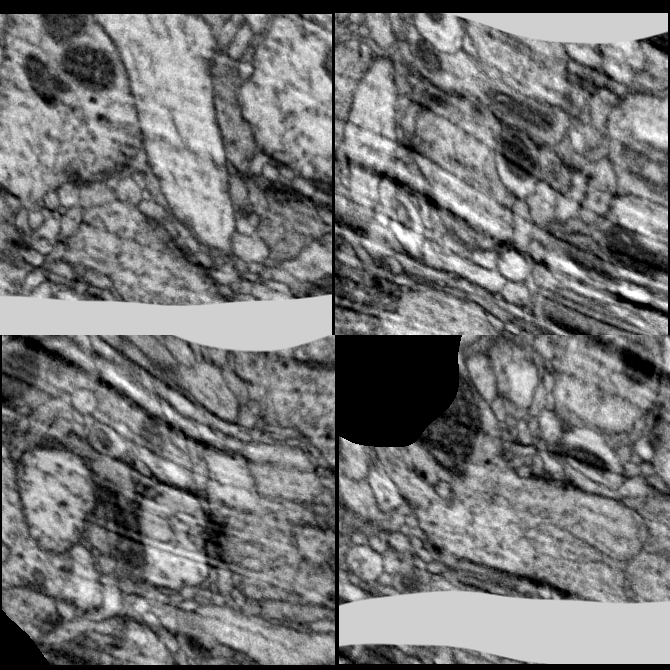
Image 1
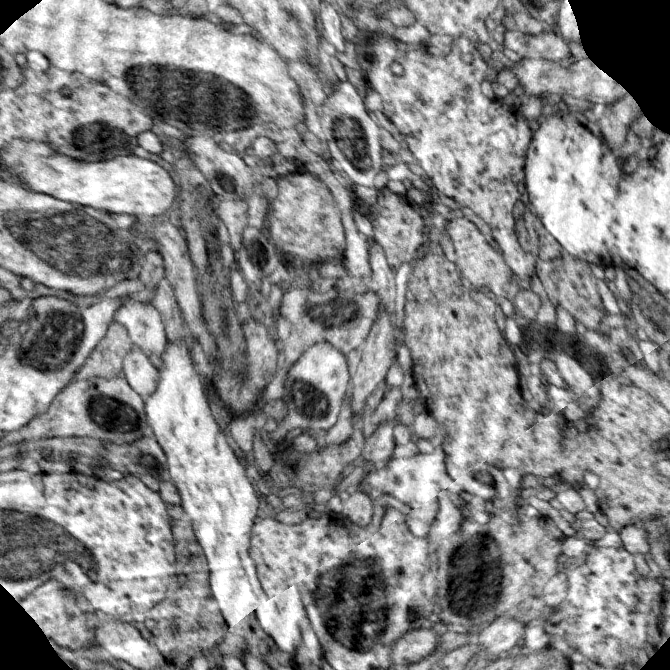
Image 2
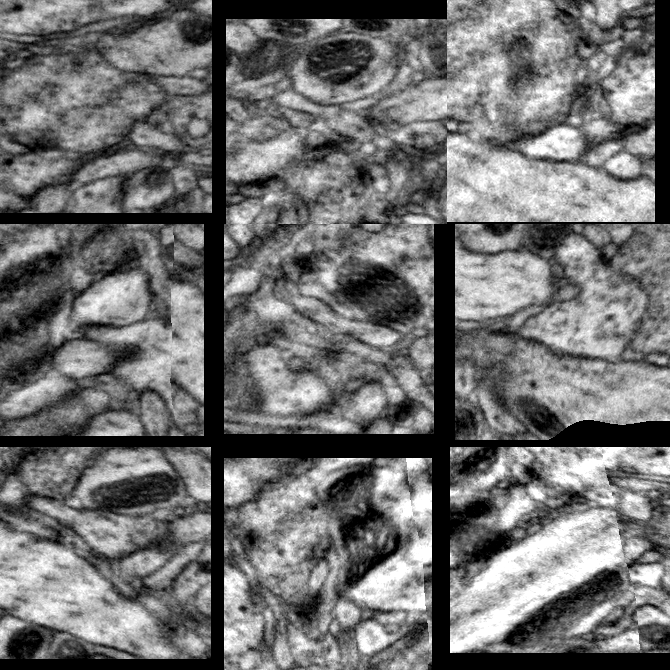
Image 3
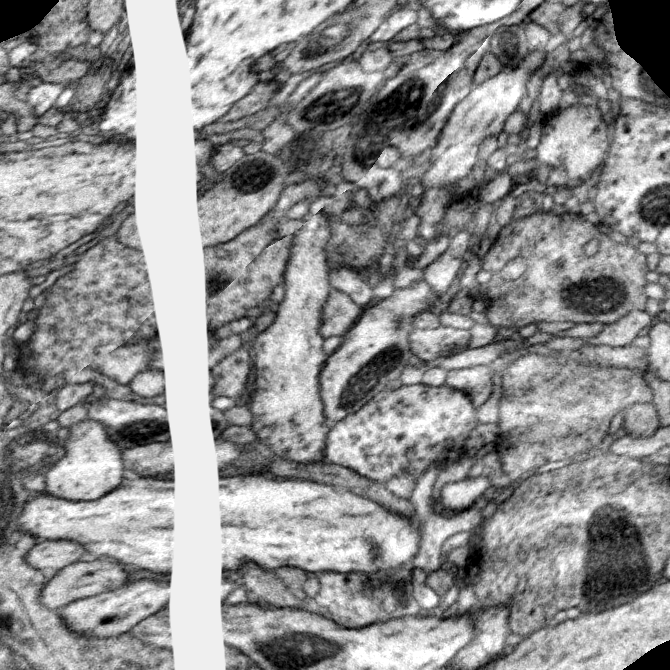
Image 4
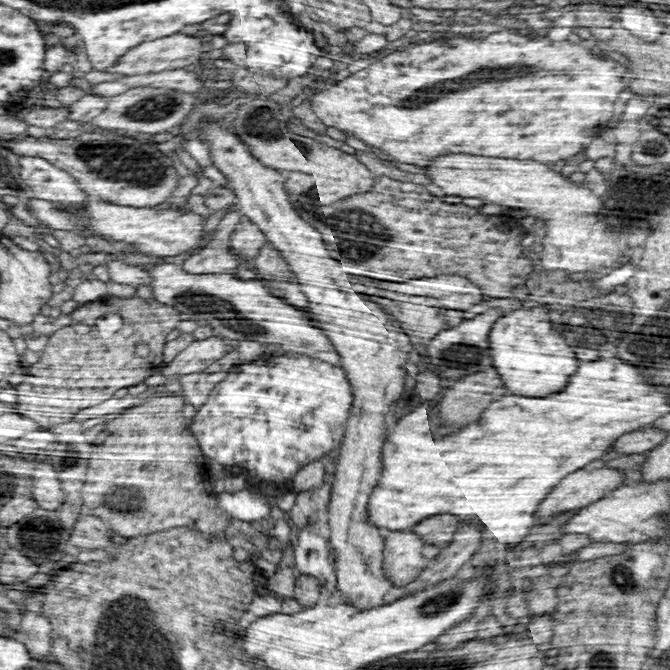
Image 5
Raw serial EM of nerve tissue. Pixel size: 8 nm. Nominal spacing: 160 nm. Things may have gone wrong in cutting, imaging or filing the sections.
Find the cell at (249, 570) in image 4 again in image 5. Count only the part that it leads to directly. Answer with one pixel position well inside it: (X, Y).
(365, 326)

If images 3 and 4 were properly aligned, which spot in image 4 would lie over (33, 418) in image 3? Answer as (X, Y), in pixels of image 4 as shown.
(53, 617)

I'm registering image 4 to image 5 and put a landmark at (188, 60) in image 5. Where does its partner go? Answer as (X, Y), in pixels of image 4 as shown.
(294, 71)

